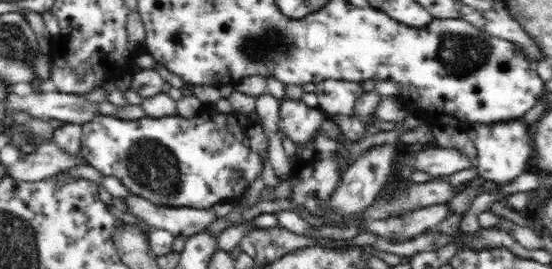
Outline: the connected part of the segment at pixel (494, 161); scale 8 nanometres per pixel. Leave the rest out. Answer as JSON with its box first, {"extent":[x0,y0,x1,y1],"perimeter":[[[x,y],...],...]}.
{"extent":[467,118,535,187],"perimeter":[[[522,118],[508,123],[474,124],[467,134],[477,149],[476,168],[480,182],[496,181],[498,187],[512,182],[524,172],[526,161],[535,151],[532,143],[532,131]]]}

